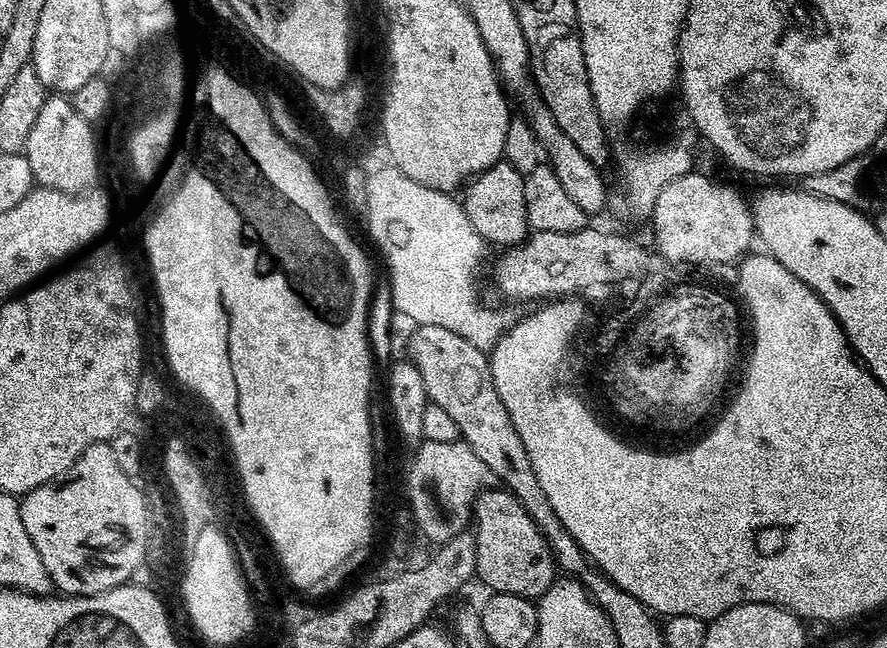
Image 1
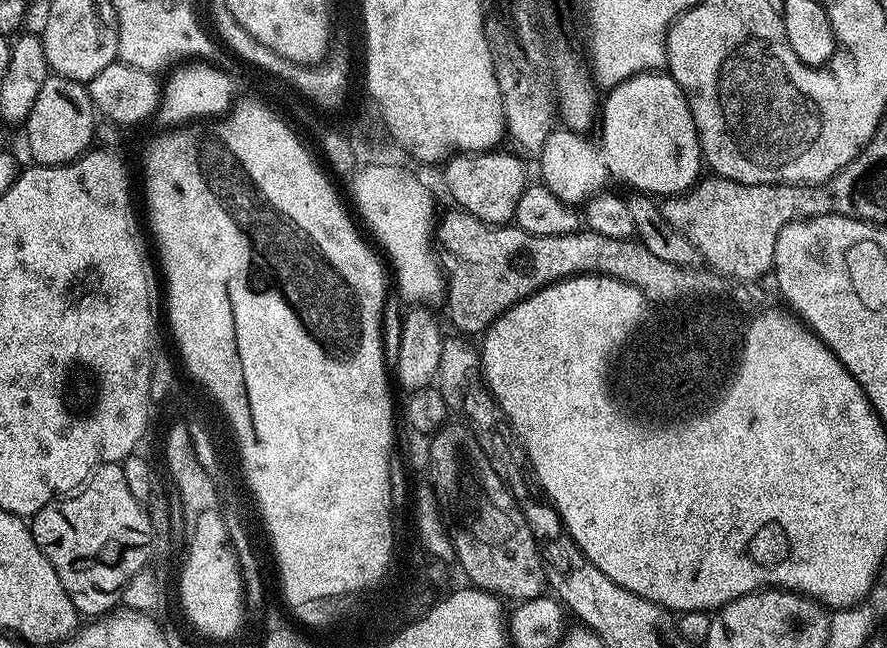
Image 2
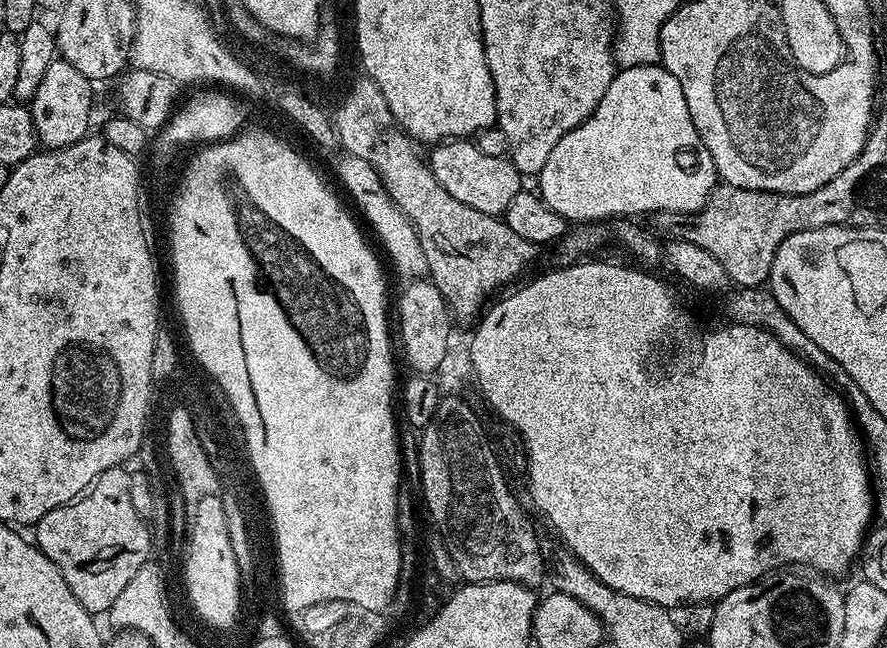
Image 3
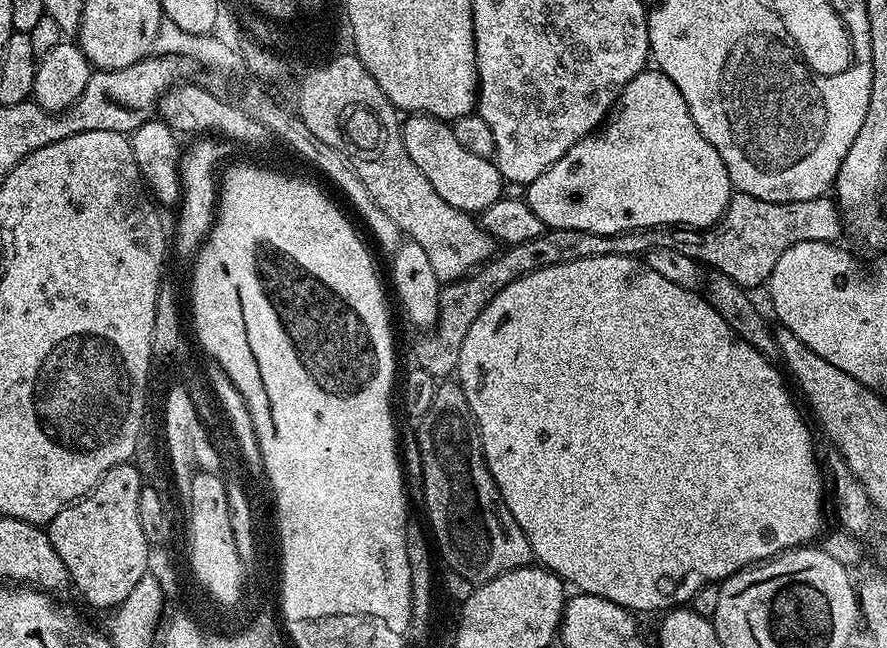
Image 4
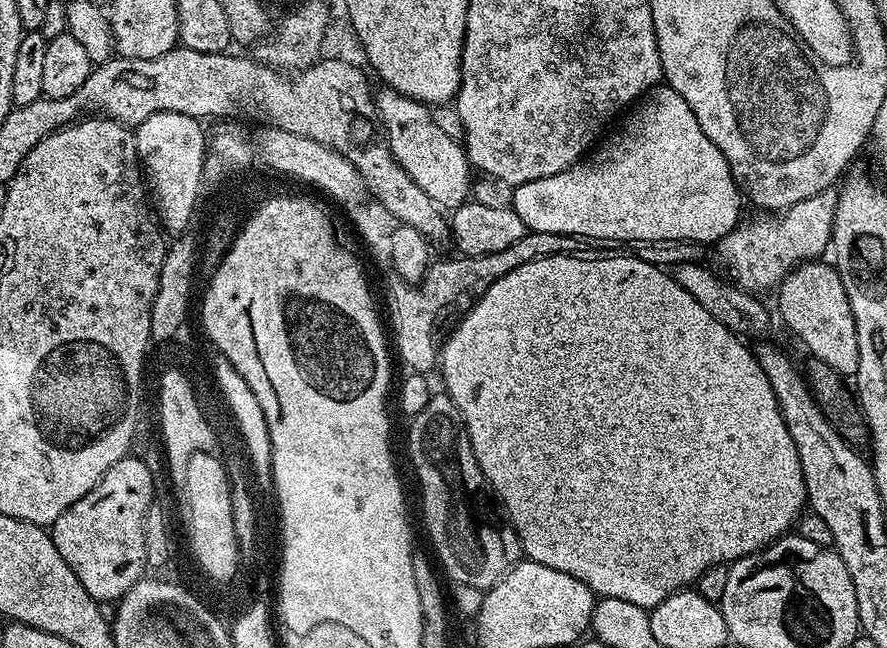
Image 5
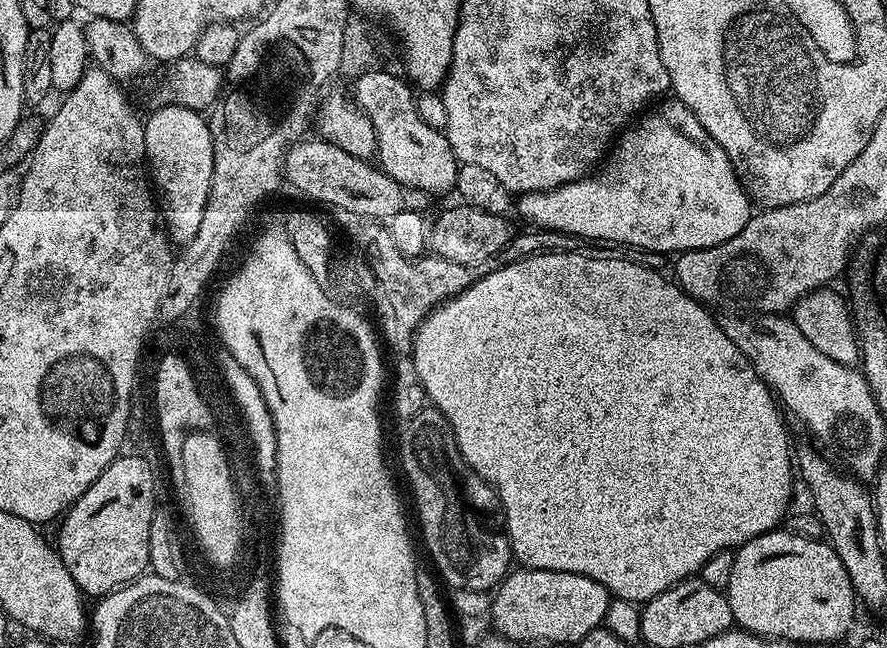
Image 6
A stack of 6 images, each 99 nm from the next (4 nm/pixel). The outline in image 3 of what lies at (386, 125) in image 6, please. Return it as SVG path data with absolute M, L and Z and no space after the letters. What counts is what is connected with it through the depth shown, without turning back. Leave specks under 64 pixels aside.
M453 138L435 145L432 157L426 163L432 169L432 177L446 190L446 194L458 198L466 206L474 206L474 210L482 210L482 214L499 217L514 202L514 198L522 191L522 173L515 168L511 159L490 157L484 154L476 142L468 138Z

